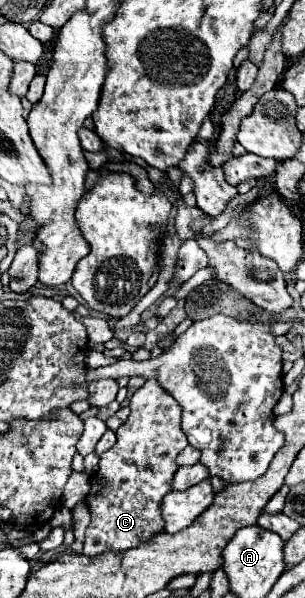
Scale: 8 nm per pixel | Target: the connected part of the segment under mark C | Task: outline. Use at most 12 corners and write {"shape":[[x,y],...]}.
{"shape":[[156,381],[100,455],[84,553],[164,531],[160,505],[188,445]]}

